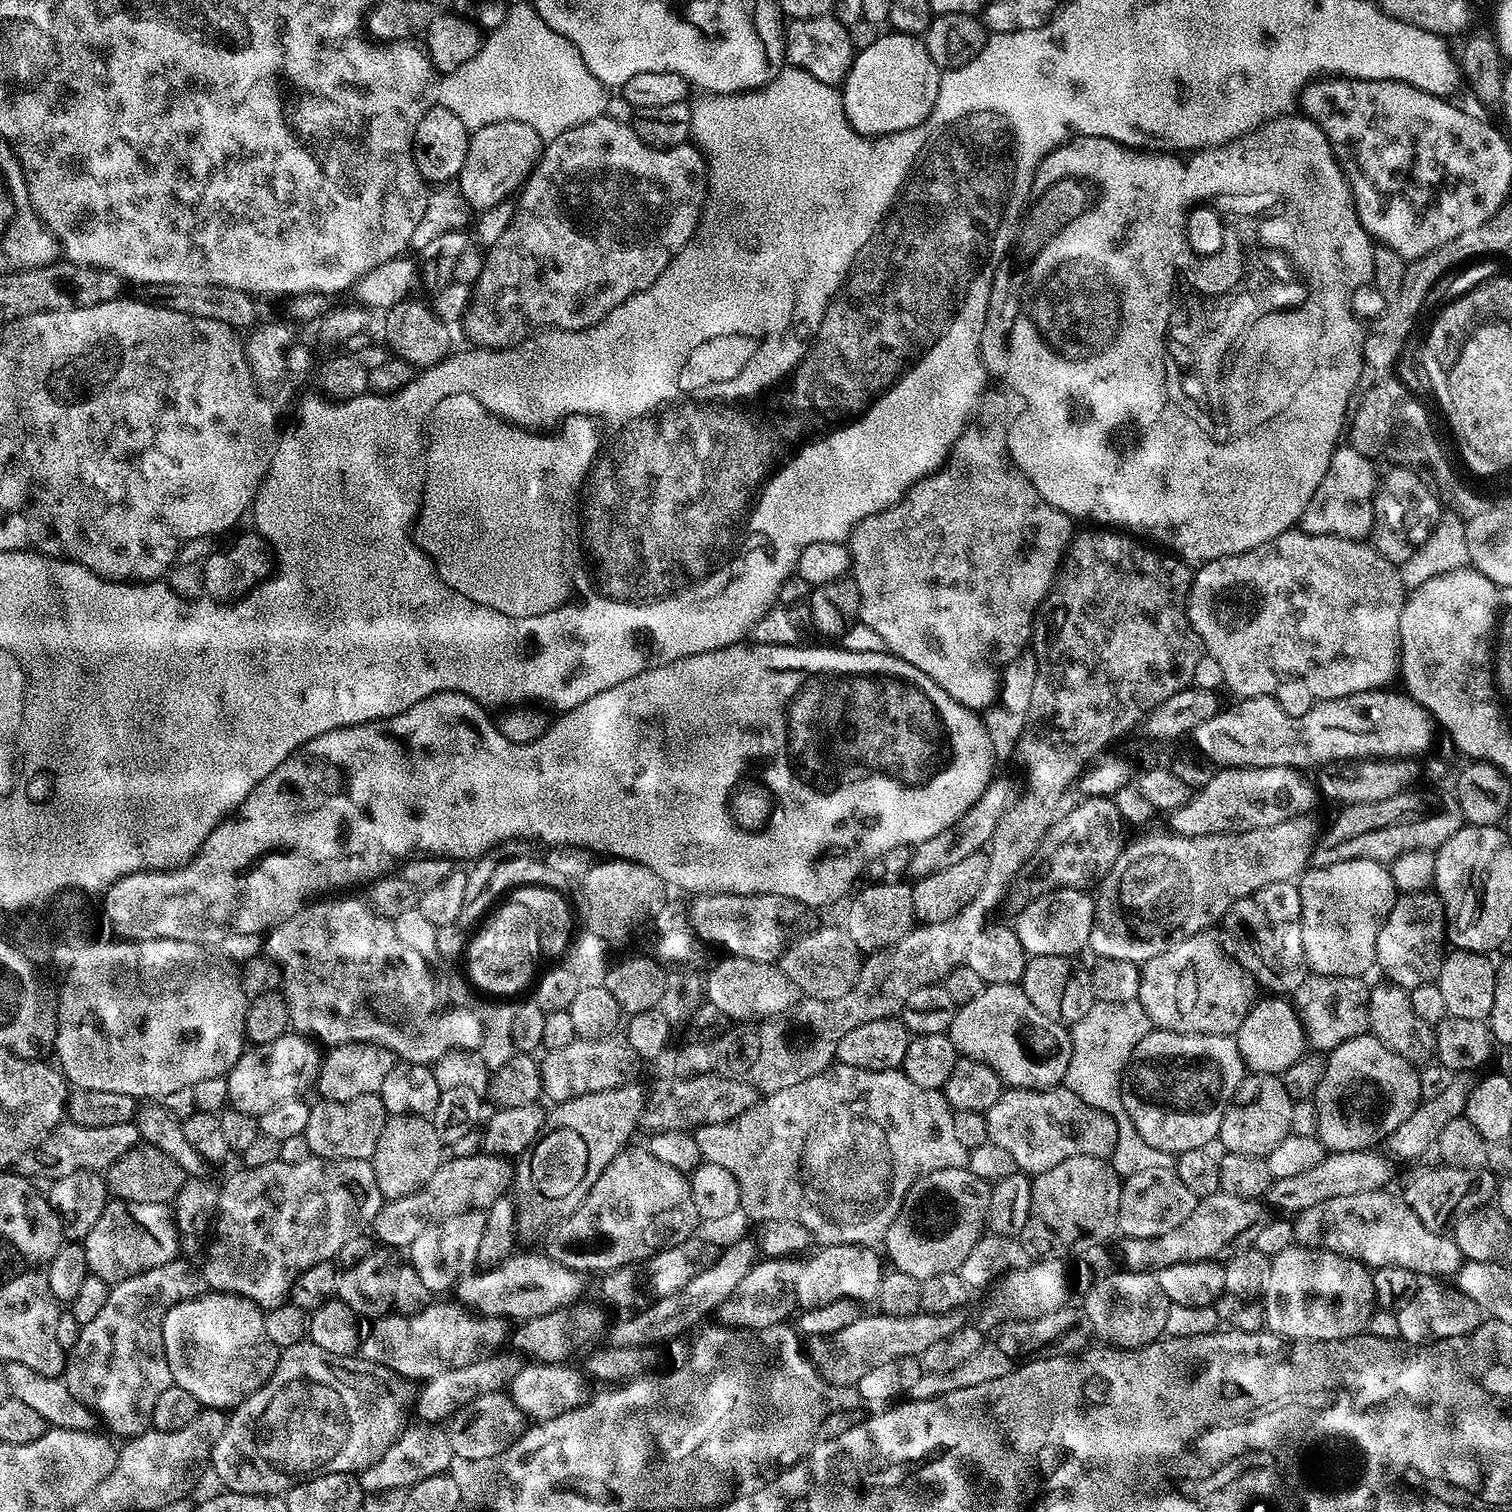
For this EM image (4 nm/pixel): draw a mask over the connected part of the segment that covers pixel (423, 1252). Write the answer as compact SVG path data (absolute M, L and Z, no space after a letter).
M473 1210L454 1214L454 1218L446 1218L434 1226L426 1226L426 1230L422 1230L418 1238L414 1238L414 1242L406 1249L406 1260L412 1265L418 1278L422 1278L426 1290L430 1290L433 1294L440 1294L440 1292L451 1293L455 1289L465 1273L476 1263L476 1254L482 1242L485 1226L485 1213Z

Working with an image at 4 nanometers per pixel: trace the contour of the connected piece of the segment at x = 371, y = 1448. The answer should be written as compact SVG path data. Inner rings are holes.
M305 1338L300 1344L283 1349L274 1374L270 1374L267 1382L254 1394L247 1396L237 1408L231 1409L230 1419L225 1423L218 1442L212 1447L211 1471L216 1471L217 1478L224 1483L221 1485L227 1491L237 1492L238 1494L258 1494L259 1496L281 1495L289 1492L294 1486L298 1486L310 1478L318 1478L322 1474L338 1474L339 1472L361 1474L368 1467L374 1466L386 1454L386 1450L390 1449L391 1444L404 1432L406 1425L409 1423L408 1412L410 1416L417 1396L418 1392L413 1381L408 1380L405 1376L399 1376L394 1370L390 1370L378 1362L370 1362L359 1354L351 1356L330 1354L329 1351L322 1350L321 1346L316 1346L310 1339Z

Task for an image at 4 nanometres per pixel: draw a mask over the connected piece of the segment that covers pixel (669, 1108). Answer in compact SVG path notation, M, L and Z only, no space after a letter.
M668 1074L665 1080L656 1080L652 1084L652 1089L647 1090L643 1097L643 1104L640 1110L638 1124L641 1129L645 1128L645 1133L665 1132L666 1130L682 1130L692 1132L702 1126L718 1126L718 1122L730 1122L738 1118L746 1110L755 1106L758 1099L756 1088L729 1076L678 1076Z

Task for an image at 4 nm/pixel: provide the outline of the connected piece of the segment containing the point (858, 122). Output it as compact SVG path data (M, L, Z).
M877 35L875 42L855 53L852 69L842 85L844 113L852 129L860 136L889 136L926 122L940 93L942 70L931 60L925 45L915 36L891 35Z

